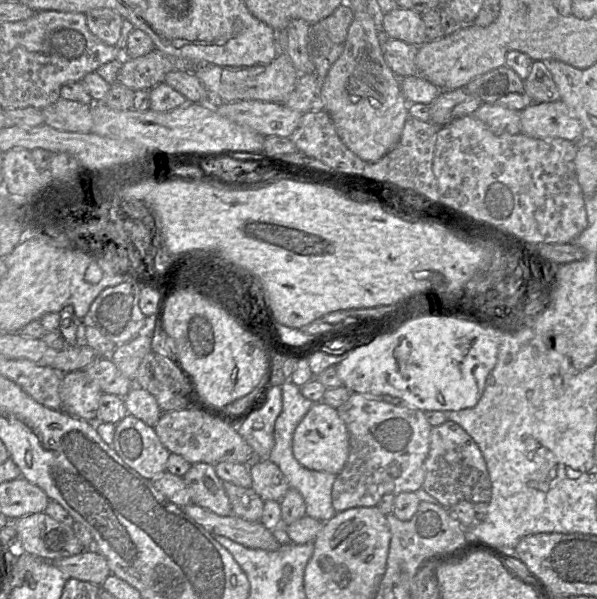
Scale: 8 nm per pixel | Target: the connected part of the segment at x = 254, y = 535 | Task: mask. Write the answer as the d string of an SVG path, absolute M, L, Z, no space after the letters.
M193 503L180 508L212 535L227 537L253 549L275 551L281 546L271 530L264 527L260 521L248 521L234 514L220 516Z

